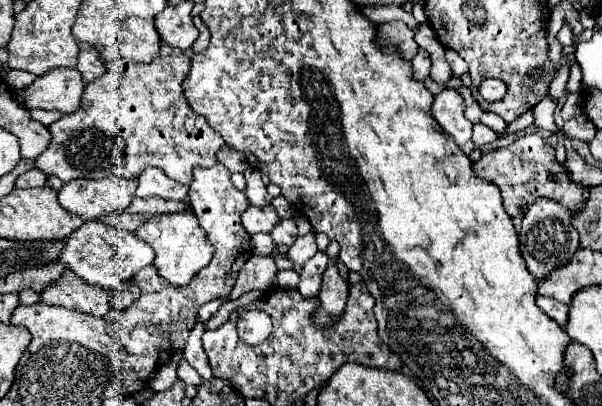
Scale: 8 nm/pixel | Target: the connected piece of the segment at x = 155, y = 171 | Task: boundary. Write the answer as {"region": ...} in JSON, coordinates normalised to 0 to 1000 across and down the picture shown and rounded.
{"region":[[[243,411],[233,436],[226,441],[229,466],[226,485],[246,490],[246,485],[266,485],[266,490],[289,490],[289,495],[306,495],[312,480],[312,461],[286,446],[276,436],[272,421],[262,411]]]}

